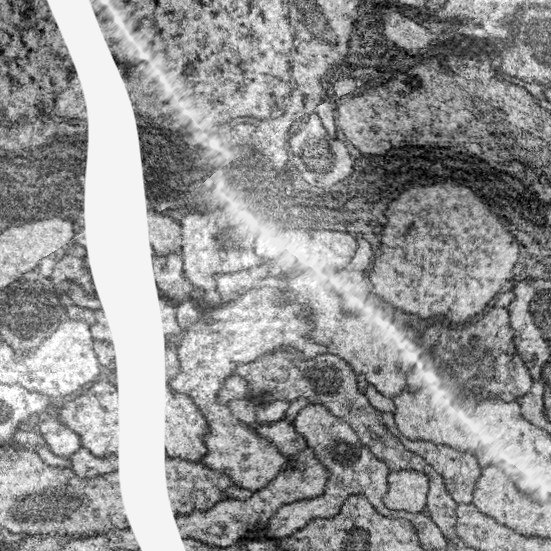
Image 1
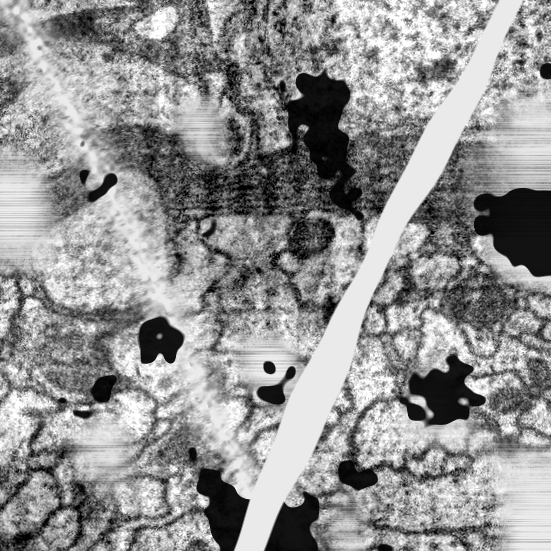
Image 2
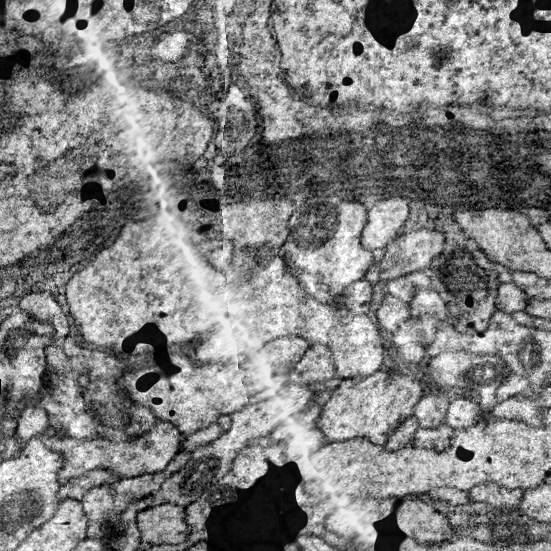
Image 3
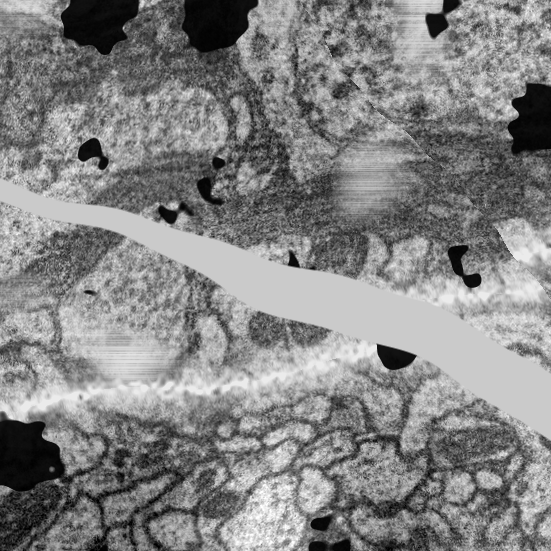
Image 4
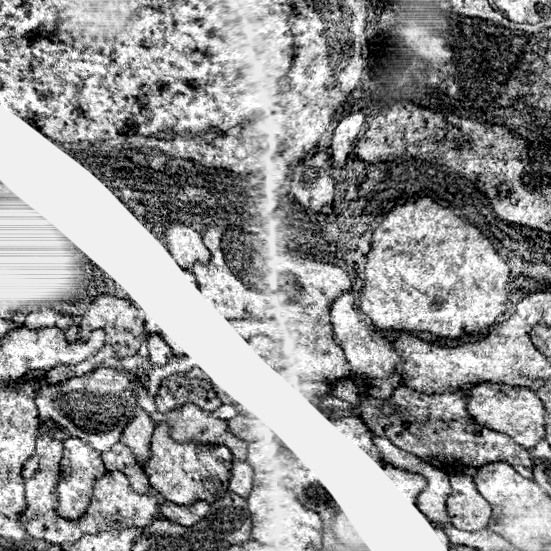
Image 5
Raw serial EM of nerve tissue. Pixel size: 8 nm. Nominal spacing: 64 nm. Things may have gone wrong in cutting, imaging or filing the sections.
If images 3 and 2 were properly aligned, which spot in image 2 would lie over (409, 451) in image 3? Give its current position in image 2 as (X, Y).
(437, 484)

